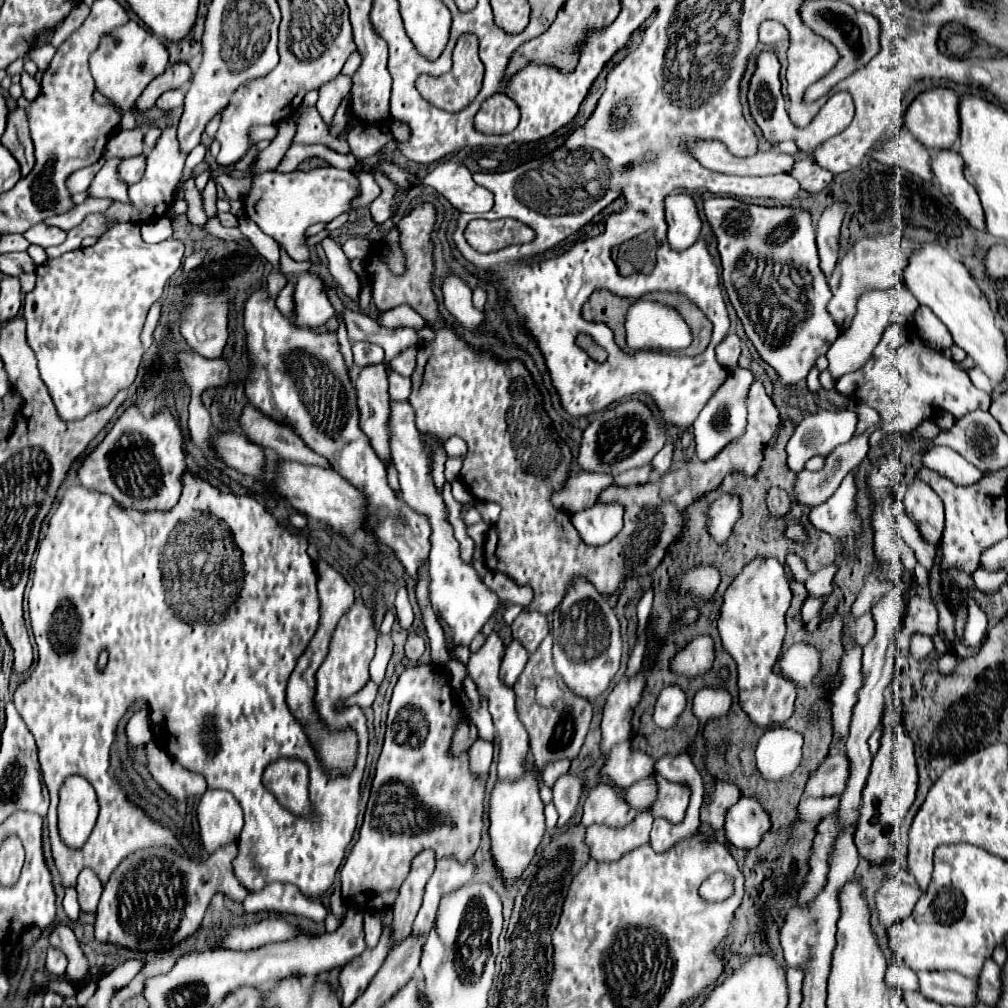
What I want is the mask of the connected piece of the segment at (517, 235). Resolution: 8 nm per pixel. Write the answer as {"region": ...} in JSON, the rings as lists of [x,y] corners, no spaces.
{"region":[[[474,219],[467,225],[464,235],[470,246],[482,253],[497,251],[507,245],[529,243],[535,239],[531,227],[513,219]]]}

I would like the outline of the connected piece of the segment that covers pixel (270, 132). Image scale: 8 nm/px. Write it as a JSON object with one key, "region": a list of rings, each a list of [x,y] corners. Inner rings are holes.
{"region":[[[267,125],[267,127],[257,127],[253,129],[253,143],[261,139],[273,139],[277,135],[277,125]]]}

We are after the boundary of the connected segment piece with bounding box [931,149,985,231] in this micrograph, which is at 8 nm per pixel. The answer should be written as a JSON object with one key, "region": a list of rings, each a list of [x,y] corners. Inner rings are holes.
{"region":[[[933,151],[931,169],[939,183],[941,193],[959,211],[959,215],[977,231],[985,231],[985,217],[981,201],[973,185],[963,177],[963,159],[957,151]]]}

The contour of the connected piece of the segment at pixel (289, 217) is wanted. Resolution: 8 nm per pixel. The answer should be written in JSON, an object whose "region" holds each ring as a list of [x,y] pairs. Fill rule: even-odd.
{"region":[[[315,167],[309,171],[275,173],[267,171],[253,177],[251,191],[245,199],[245,213],[259,225],[265,235],[271,235],[281,243],[295,261],[311,261],[311,251],[307,247],[307,227],[313,223],[329,223],[337,215],[349,209],[351,199],[357,195],[357,179],[353,171],[343,171],[335,167]],[[327,169],[327,171],[319,171]],[[307,251],[307,257],[305,257]]]}

